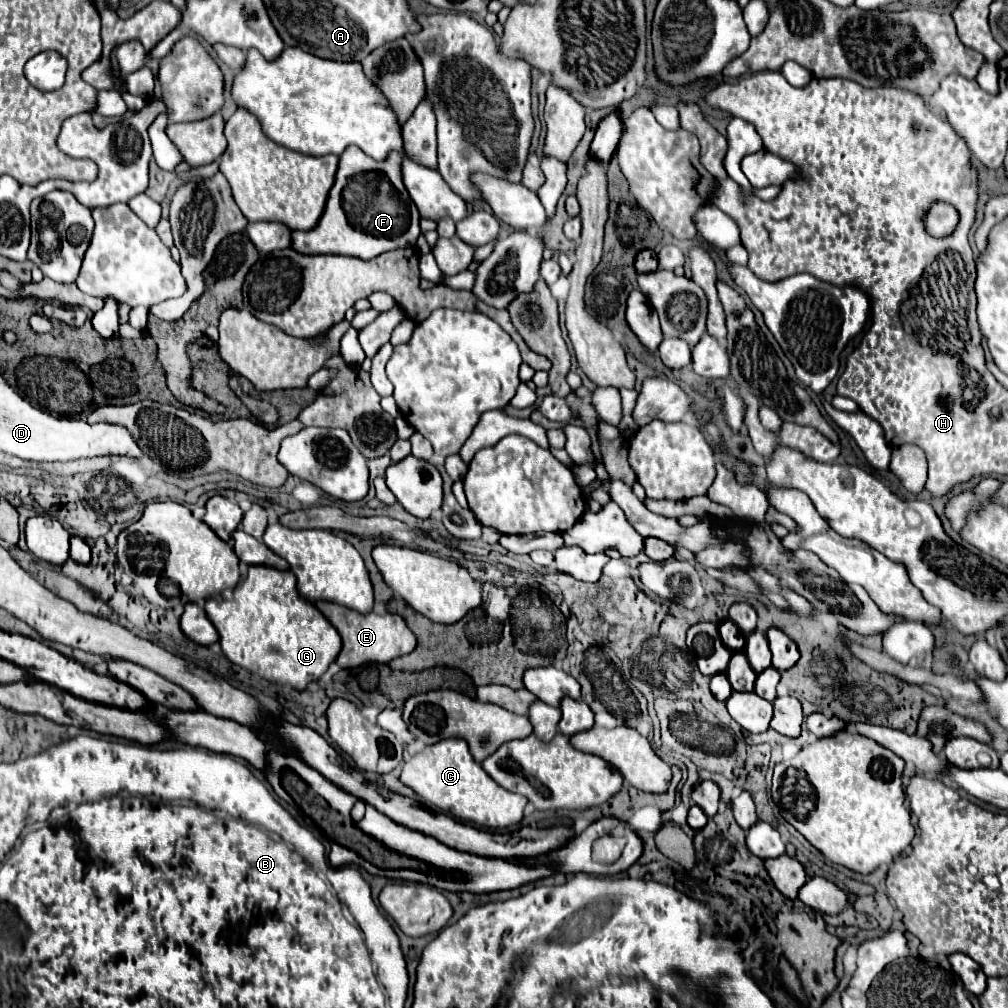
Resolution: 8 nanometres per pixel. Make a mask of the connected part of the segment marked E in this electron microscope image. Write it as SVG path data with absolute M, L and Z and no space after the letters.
M315 603L317 609L333 623L333 627L339 631L343 639L343 649L337 657L337 665L341 669L353 669L361 667L365 663L389 663L395 657L403 657L415 649L415 635L411 629L405 625L403 617L387 613L387 615L377 615L377 613L367 613L361 615L357 611L351 611L347 607L335 605L335 603Z

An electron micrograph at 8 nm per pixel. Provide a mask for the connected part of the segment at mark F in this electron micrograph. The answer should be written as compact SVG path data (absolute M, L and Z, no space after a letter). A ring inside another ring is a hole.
M351 145L343 151L335 185L329 193L323 217L311 231L293 231L291 249L303 255L349 255L369 261L381 253L413 247L419 229L419 211L401 181L401 155L391 151L383 163Z

